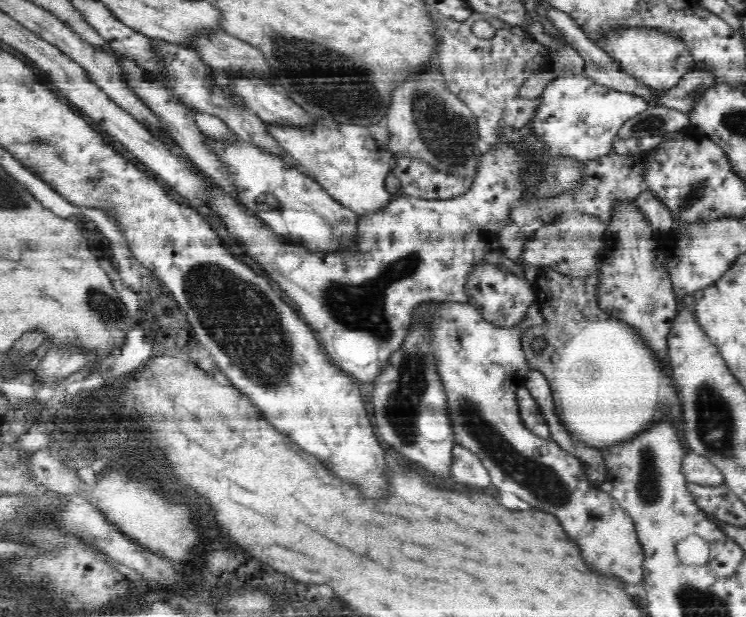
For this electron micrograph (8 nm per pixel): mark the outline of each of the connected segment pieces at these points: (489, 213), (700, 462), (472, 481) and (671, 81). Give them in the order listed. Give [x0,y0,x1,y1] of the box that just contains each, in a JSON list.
[[208,144,524,384],[681,451,725,487],[450,443,492,488],[597,27,693,96]]

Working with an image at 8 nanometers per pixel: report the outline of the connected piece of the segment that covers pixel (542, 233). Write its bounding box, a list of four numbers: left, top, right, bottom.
[522,216,606,277]

